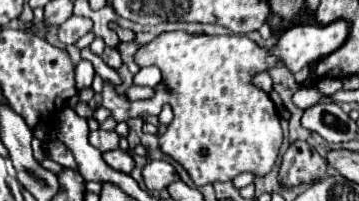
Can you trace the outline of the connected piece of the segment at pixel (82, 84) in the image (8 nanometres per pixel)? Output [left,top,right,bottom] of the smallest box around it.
[75,61,95,91]

